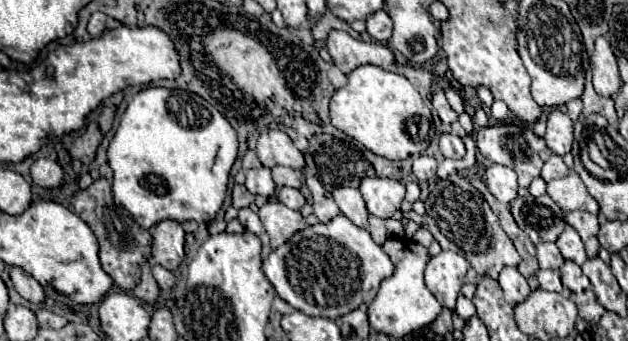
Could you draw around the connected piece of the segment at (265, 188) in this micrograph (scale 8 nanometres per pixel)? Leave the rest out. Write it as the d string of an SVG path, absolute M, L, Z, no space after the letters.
M267 167L249 169L249 171L247 171L245 187L247 187L251 193L255 193L255 195L273 197L273 193L275 193L275 183L273 183L273 179L271 179L271 169L267 169Z

